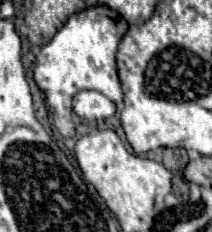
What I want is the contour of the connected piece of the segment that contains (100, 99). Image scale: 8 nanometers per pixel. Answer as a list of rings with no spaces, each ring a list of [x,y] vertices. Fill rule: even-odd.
[[[82,90],[74,96],[74,114],[82,120],[108,120],[116,114],[116,106],[96,90]]]

